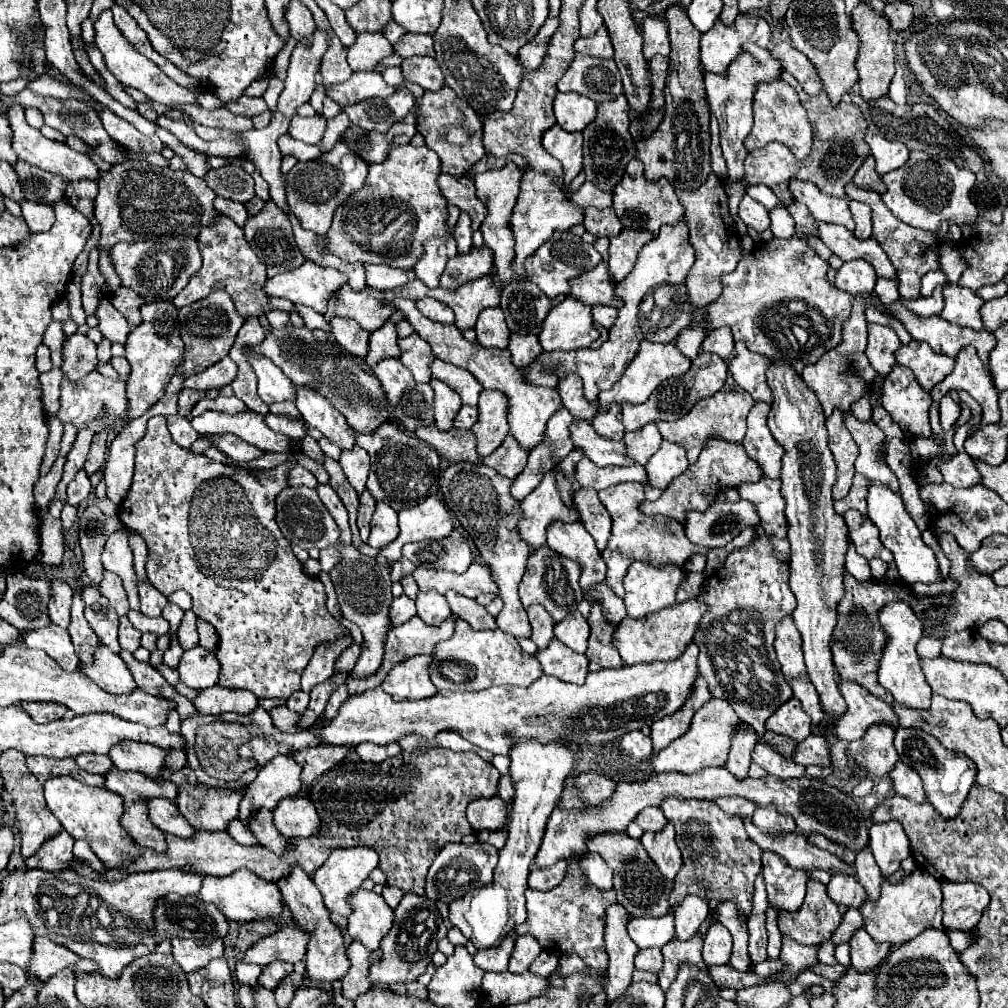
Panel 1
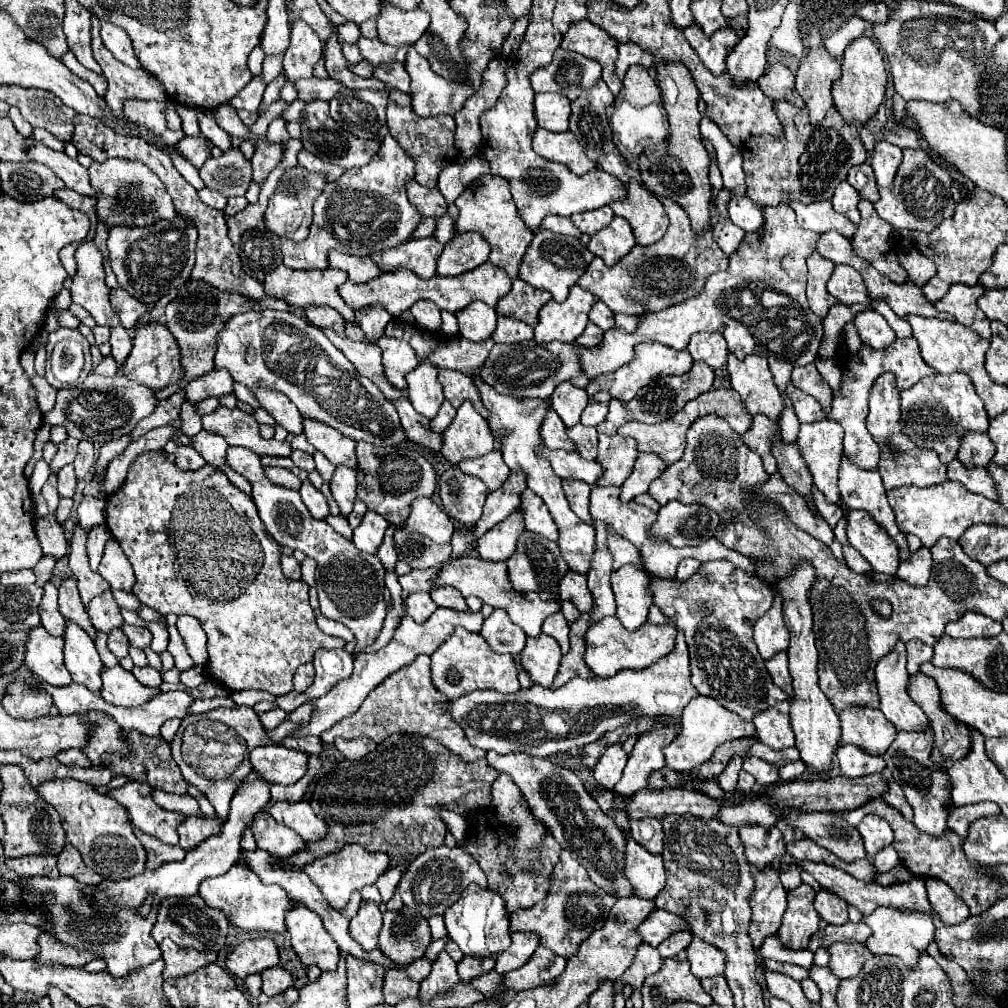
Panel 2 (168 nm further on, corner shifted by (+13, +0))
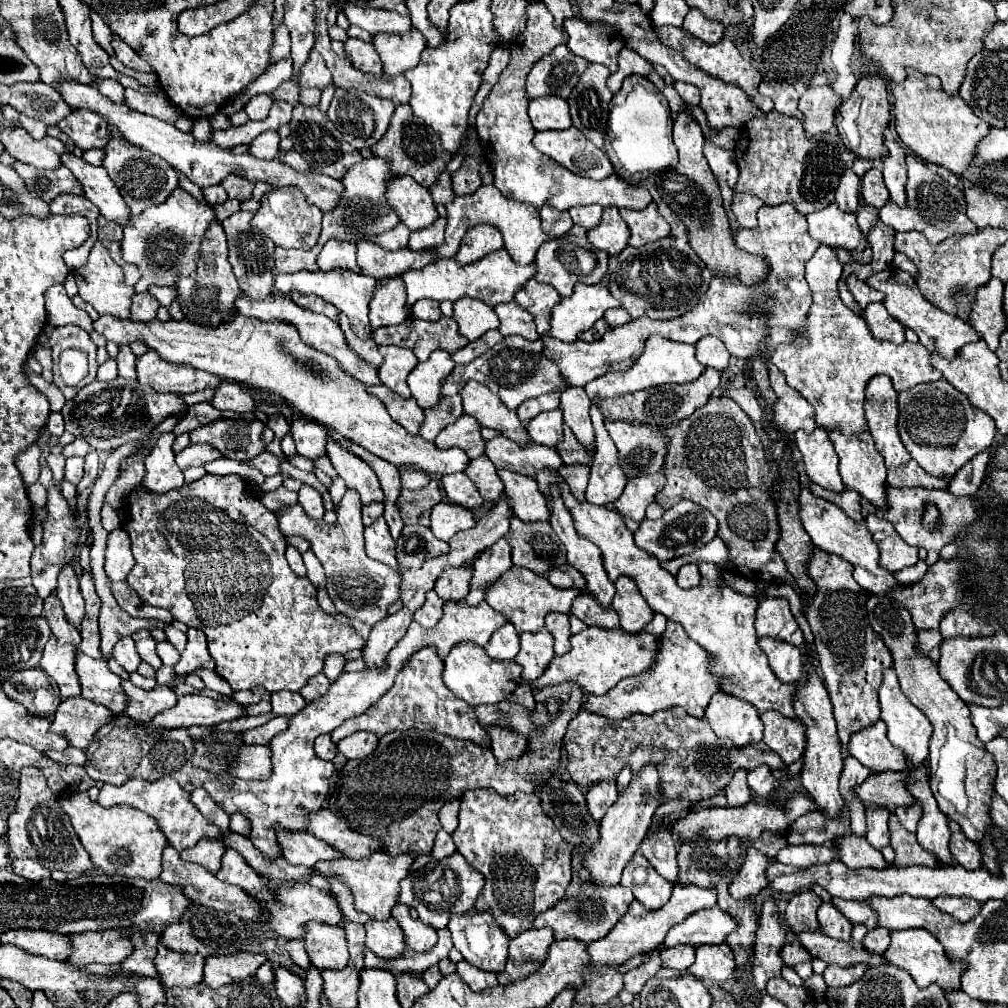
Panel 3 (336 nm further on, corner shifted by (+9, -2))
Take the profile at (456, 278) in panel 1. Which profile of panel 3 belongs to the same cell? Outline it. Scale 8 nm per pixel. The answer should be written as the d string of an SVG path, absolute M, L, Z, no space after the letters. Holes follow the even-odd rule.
M475 225L465 233L459 251L455 253L453 259L459 265L471 265L501 247L503 247L503 239L497 229L489 225Z

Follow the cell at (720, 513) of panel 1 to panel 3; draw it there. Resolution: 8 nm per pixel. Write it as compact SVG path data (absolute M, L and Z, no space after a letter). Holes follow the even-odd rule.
M679 501L669 511L665 511L661 519L657 521L645 519L635 533L635 543L643 551L655 555L659 561L669 561L673 557L693 553L697 547L709 543L715 535L717 535L717 519L709 511L697 509L697 505L691 501Z

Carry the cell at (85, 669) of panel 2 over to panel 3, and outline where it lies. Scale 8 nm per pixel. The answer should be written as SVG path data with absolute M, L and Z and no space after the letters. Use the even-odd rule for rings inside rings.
M77 651L75 671L81 679L81 697L105 705L113 715L125 711L125 693L121 691L121 677L109 671L105 661L95 661Z

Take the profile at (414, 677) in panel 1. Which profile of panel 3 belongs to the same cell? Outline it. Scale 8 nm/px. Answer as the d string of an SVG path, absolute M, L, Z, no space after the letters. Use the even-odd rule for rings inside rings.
M425 647L417 651L409 663L401 669L401 673L395 679L395 685L377 701L373 703L363 715L353 717L339 725L331 739L333 743L341 741L343 737L357 733L357 731L369 731L377 737L383 737L391 731L407 731L407 729L425 729L425 731L437 731L441 735L453 737L453 739L469 739L477 743L479 747L489 747L491 739L489 733L479 727L477 717L473 715L473 707L469 707L465 701L457 699L443 683L443 661L437 657L433 647Z

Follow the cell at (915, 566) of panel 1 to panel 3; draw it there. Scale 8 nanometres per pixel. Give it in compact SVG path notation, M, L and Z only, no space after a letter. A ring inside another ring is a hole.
M829 431L831 441L835 443L835 451L839 455L839 475L845 483L847 489L857 491L861 497L865 497L871 505L875 505L881 511L887 511L887 495L885 495L885 477L887 477L887 469L885 463L881 459L881 455L875 449L873 437L869 433L857 435L857 437L847 437L841 435L837 431Z

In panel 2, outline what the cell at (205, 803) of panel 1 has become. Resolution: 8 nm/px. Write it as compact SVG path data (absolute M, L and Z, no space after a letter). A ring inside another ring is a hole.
M187 817L189 821L181 823L177 827L179 833L179 847L189 851L197 847L201 841L213 837L213 833L219 833L221 819L219 817Z

